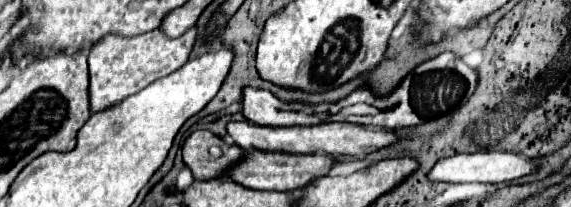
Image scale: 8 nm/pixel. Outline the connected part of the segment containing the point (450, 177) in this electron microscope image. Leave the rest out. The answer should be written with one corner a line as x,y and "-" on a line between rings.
474,152
474,154
454,154
450,158
440,158
428,172
428,180
436,182
512,182
534,170
530,158
522,158
514,152

